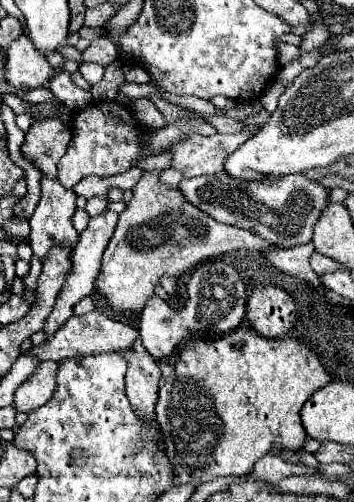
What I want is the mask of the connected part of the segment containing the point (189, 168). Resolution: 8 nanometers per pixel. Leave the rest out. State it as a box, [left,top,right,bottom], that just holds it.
[167,133,251,177]

